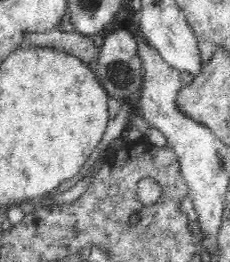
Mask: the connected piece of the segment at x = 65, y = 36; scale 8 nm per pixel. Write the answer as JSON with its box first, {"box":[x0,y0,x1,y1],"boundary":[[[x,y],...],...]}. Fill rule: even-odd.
{"box":[24,28,99,66],"boundary":[[[58,28],[43,33],[30,31],[25,35],[24,41],[28,46],[61,49],[90,66],[93,66],[99,57],[99,48],[95,46],[93,39],[77,31],[63,32]]]}

